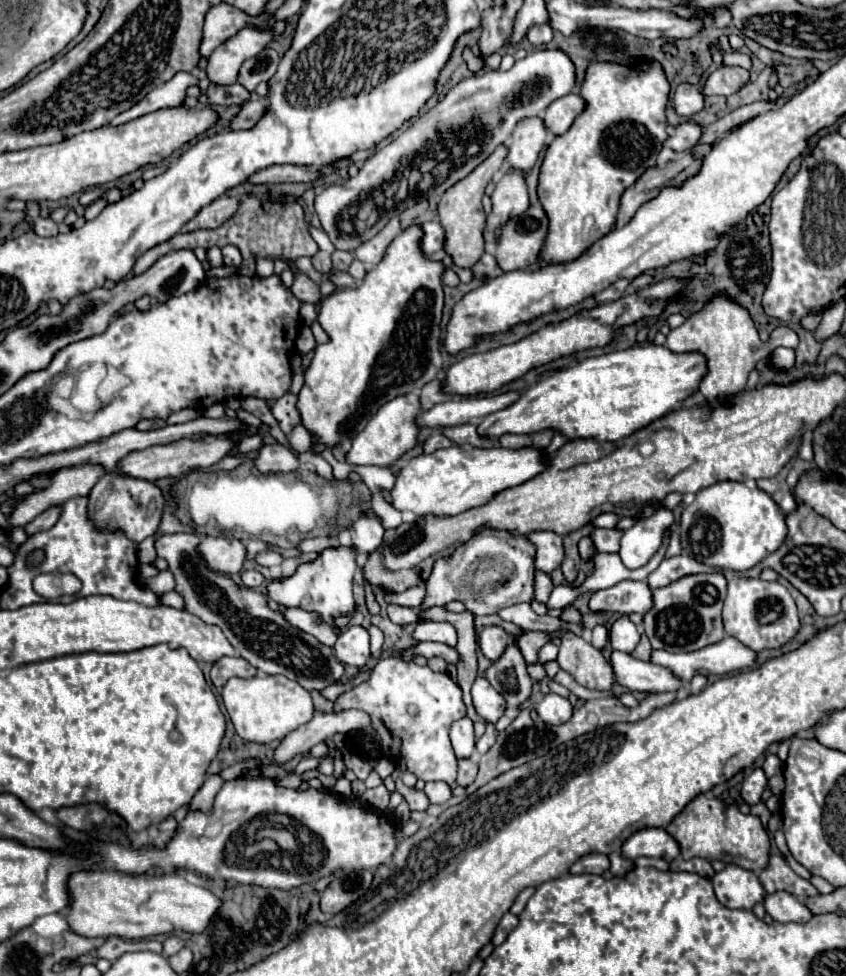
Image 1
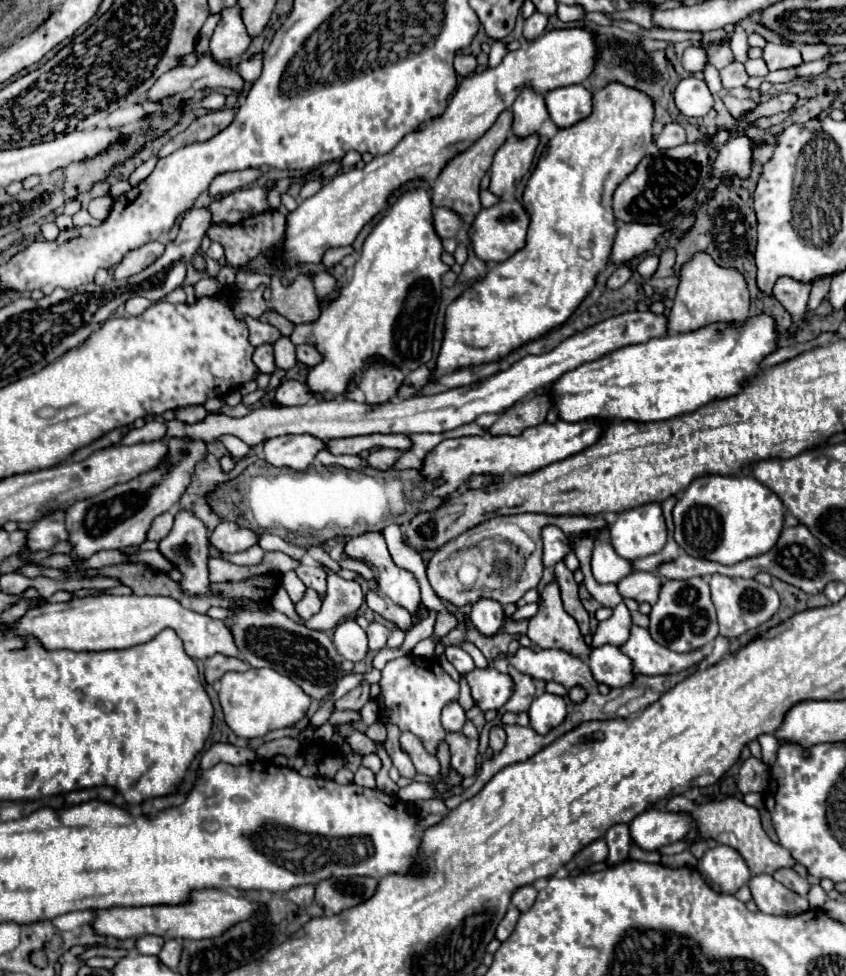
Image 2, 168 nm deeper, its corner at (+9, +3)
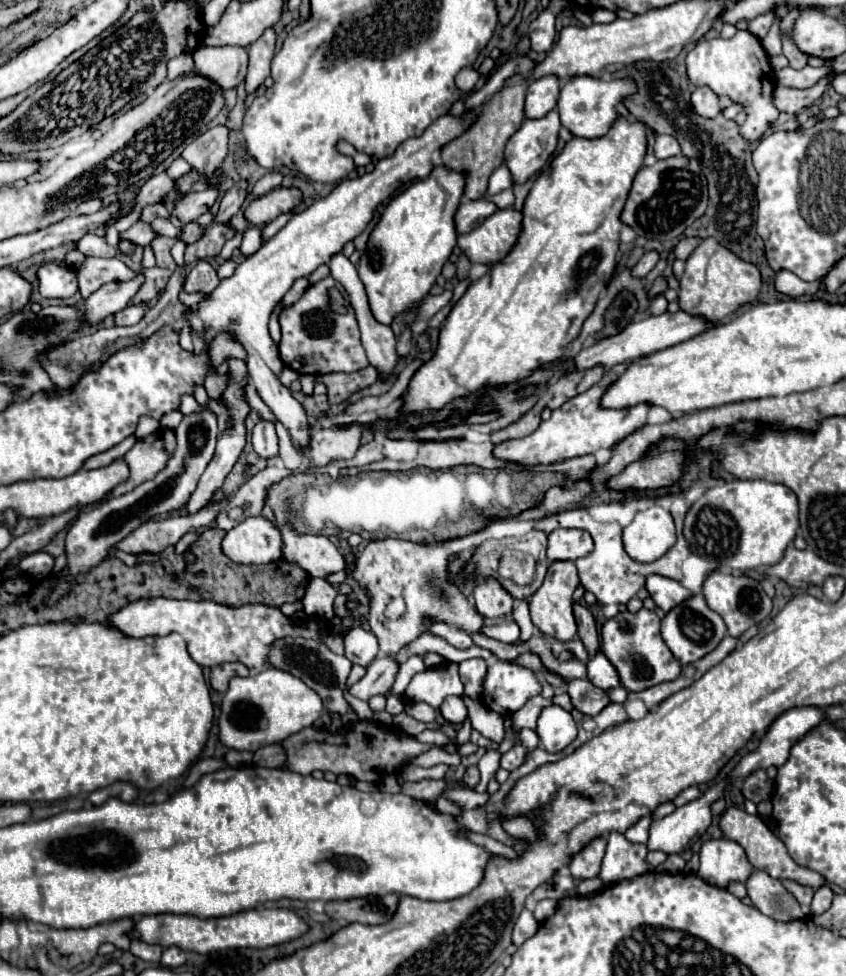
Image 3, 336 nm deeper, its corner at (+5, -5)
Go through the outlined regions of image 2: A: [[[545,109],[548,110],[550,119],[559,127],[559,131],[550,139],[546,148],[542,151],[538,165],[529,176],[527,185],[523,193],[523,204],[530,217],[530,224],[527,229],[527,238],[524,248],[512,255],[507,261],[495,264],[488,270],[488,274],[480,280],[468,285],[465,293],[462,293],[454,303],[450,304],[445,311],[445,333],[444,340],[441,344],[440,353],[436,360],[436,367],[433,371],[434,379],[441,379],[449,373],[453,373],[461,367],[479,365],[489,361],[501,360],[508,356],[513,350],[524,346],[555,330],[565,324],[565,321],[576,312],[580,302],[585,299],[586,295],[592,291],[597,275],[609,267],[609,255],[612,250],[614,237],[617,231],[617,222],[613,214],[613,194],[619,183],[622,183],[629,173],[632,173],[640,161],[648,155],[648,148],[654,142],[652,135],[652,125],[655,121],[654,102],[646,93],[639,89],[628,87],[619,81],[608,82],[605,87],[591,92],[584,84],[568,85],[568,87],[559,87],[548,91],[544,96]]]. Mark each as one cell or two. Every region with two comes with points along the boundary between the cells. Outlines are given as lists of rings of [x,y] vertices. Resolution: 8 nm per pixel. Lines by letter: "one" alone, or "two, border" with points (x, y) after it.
A: two, border (592, 92), (591, 111), (588, 115), (570, 126), (560, 129)

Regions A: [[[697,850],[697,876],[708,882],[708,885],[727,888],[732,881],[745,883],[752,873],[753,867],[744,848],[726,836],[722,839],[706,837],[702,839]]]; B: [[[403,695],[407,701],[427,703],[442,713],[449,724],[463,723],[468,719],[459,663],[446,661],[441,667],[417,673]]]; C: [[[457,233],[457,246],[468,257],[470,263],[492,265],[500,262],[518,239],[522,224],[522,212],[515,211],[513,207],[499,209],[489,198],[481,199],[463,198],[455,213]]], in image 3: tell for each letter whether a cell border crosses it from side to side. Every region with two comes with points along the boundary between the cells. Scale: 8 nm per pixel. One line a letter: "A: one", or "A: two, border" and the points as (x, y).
A: one
B: two, border (462, 696), (448, 695), (440, 703), (438, 710)
C: two, border (498, 210), (490, 214), (468, 232), (459, 234)

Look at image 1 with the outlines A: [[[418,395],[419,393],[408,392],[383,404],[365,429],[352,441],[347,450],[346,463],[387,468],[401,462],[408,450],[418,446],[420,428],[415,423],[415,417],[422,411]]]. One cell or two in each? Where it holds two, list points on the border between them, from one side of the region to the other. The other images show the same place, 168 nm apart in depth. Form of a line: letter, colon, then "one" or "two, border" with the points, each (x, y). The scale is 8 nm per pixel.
A: one

